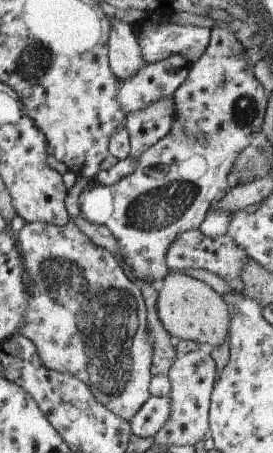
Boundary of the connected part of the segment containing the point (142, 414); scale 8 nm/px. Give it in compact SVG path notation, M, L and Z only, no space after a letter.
M151 396L133 417L132 433L138 437L156 437L171 417L171 396Z

